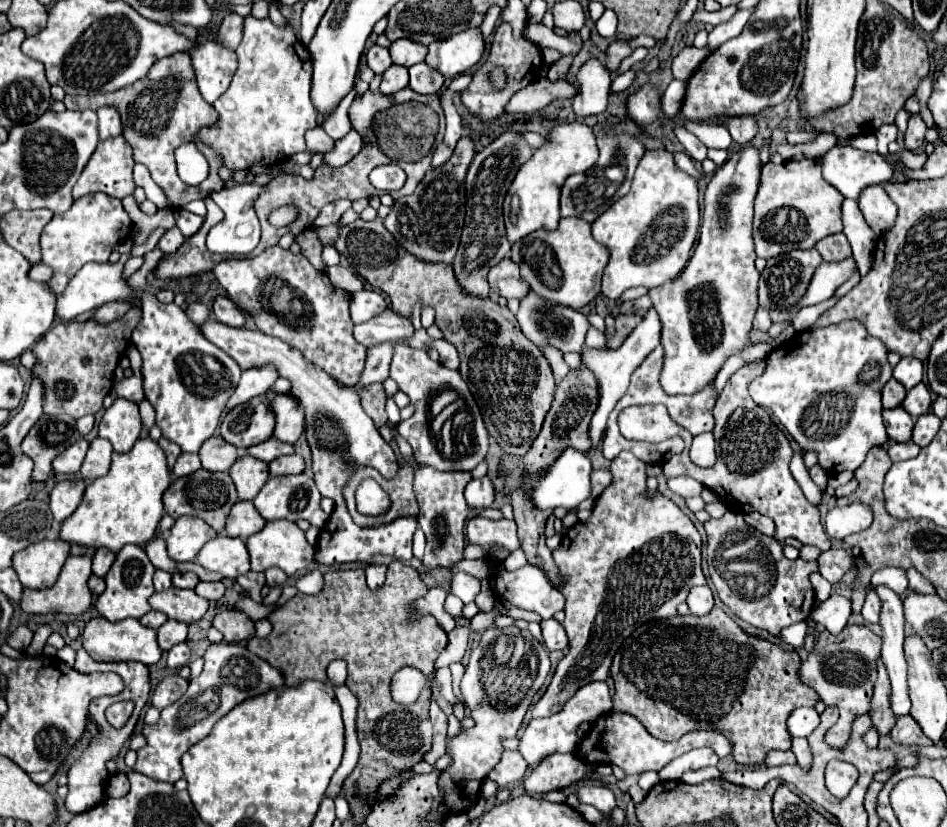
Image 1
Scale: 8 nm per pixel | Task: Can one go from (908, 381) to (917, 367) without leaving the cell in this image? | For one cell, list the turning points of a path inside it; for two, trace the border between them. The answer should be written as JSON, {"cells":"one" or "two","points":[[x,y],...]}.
{"cells":"one","points":[[916,376]]}

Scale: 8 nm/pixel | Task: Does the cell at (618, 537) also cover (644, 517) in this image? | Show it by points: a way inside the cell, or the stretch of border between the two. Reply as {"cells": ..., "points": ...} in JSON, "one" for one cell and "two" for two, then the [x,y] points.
{"cells":"one","points":[[634,531]]}

